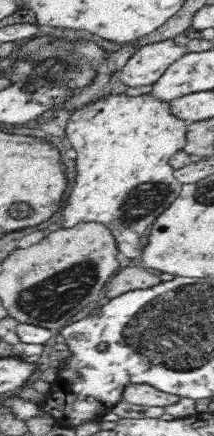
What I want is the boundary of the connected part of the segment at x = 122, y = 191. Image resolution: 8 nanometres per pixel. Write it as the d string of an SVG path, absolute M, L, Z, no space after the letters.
M138 94L136 98L115 95L72 112L67 121L67 138L78 156L74 186L60 212L60 229L98 222L112 234L120 255L129 259L140 257L148 228L182 191L183 184L174 177L175 169L169 161L185 148L187 126L185 121L170 114L168 102L154 100L151 94Z

